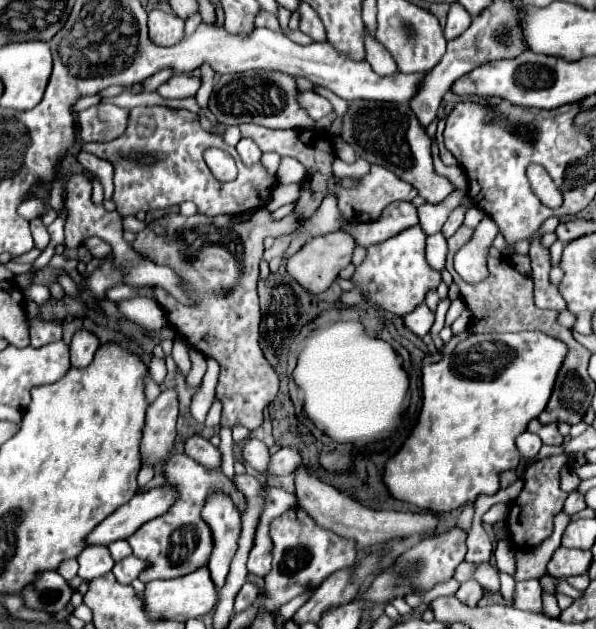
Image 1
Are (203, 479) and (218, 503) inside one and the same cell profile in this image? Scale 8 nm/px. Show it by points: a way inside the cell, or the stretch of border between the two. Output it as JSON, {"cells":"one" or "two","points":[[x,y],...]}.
{"cells":"two","points":[[208,566],[213,541],[210,528],[201,516],[206,499],[213,492],[217,492],[217,490],[223,491],[232,497],[241,512]]}

